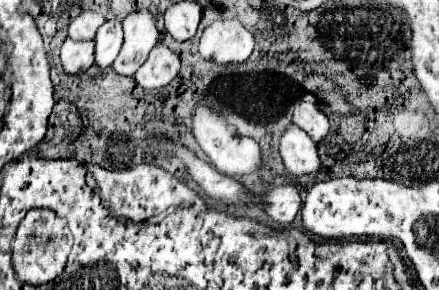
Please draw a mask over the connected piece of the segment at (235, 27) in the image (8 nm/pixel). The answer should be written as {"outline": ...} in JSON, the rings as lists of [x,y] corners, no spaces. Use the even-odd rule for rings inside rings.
{"outline":[[[235,19],[215,21],[199,39],[199,55],[215,63],[243,63],[253,51],[253,35]]]}

